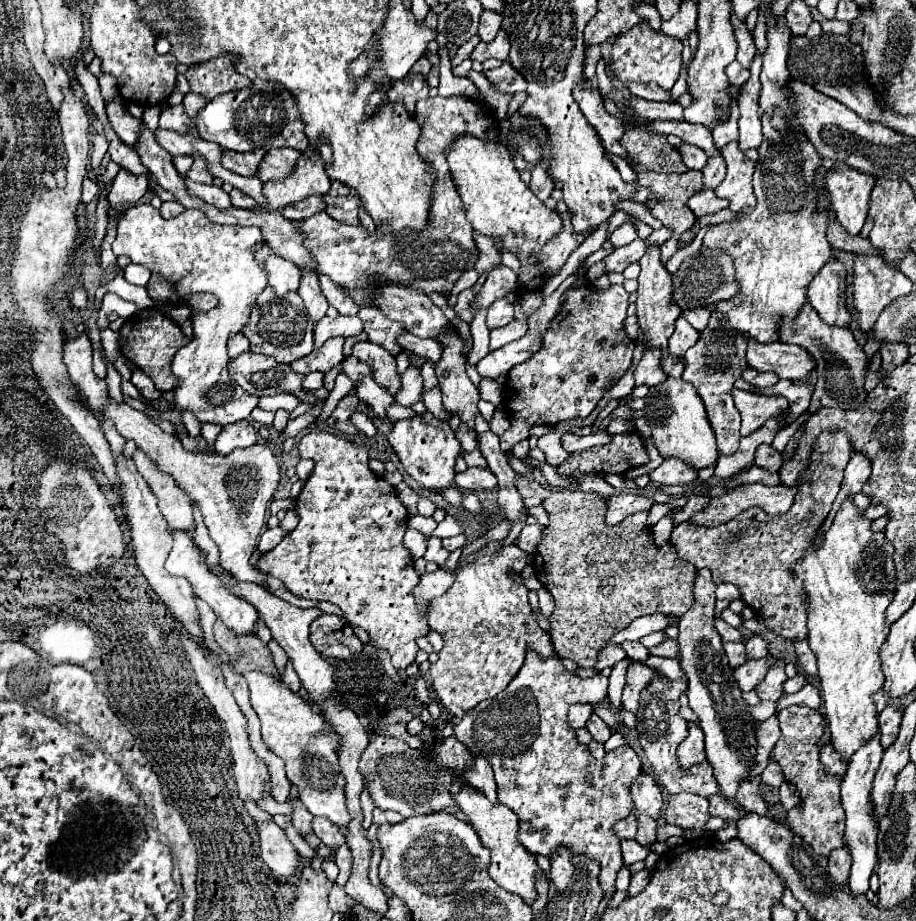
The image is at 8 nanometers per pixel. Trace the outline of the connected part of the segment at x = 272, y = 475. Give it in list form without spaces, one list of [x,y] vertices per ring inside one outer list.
[[[109,398],[105,408],[93,414],[109,420],[125,440],[133,440],[137,448],[143,450],[163,474],[171,476],[175,484],[189,496],[189,500],[199,506],[209,536],[219,546],[219,564],[223,570],[227,570],[239,582],[253,582],[267,588],[267,578],[249,564],[249,558],[259,542],[267,504],[279,484],[279,464],[269,444],[255,444],[227,456],[187,452],[173,434],[163,432],[143,412],[133,410],[125,402],[117,404],[113,398]]]

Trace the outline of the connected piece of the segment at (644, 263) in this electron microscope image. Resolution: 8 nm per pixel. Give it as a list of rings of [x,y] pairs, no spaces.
[[[649,246],[639,260],[641,274],[639,274],[639,290],[637,290],[637,318],[641,326],[641,336],[637,340],[645,342],[647,348],[663,348],[663,368],[669,376],[679,378],[683,372],[683,360],[681,358],[671,358],[667,352],[667,340],[675,330],[675,320],[681,316],[679,308],[671,304],[671,274],[665,270],[661,256],[659,256],[659,246]]]

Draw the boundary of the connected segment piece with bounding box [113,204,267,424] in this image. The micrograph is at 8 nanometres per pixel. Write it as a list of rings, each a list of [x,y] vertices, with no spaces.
[[[139,204],[131,206],[123,218],[119,220],[117,228],[117,240],[113,242],[113,252],[117,256],[125,254],[135,264],[141,264],[151,270],[151,280],[147,284],[147,292],[153,300],[165,300],[165,302],[187,302],[187,296],[193,292],[213,292],[219,298],[219,306],[213,308],[213,312],[191,312],[195,338],[183,346],[175,360],[173,360],[173,374],[179,378],[179,386],[175,388],[175,398],[171,402],[173,410],[179,412],[193,412],[195,418],[201,424],[229,424],[237,420],[249,418],[253,408],[257,406],[259,398],[247,394],[239,384],[235,384],[229,378],[227,372],[227,338],[231,332],[241,332],[243,324],[247,324],[249,310],[253,308],[253,302],[257,294],[267,286],[267,274],[259,264],[255,264],[255,258],[251,256],[251,246],[261,244],[263,236],[259,228],[255,226],[219,226],[211,224],[203,212],[199,210],[185,210],[183,214],[165,220],[151,204]]]

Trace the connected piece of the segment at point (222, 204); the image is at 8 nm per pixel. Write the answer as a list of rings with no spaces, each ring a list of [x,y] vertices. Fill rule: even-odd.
[[[185,180],[185,188],[191,196],[197,196],[197,198],[201,198],[207,204],[213,204],[217,208],[229,208],[231,206],[229,194],[223,188],[205,186],[205,184],[199,184],[199,182],[193,182],[193,180]]]

